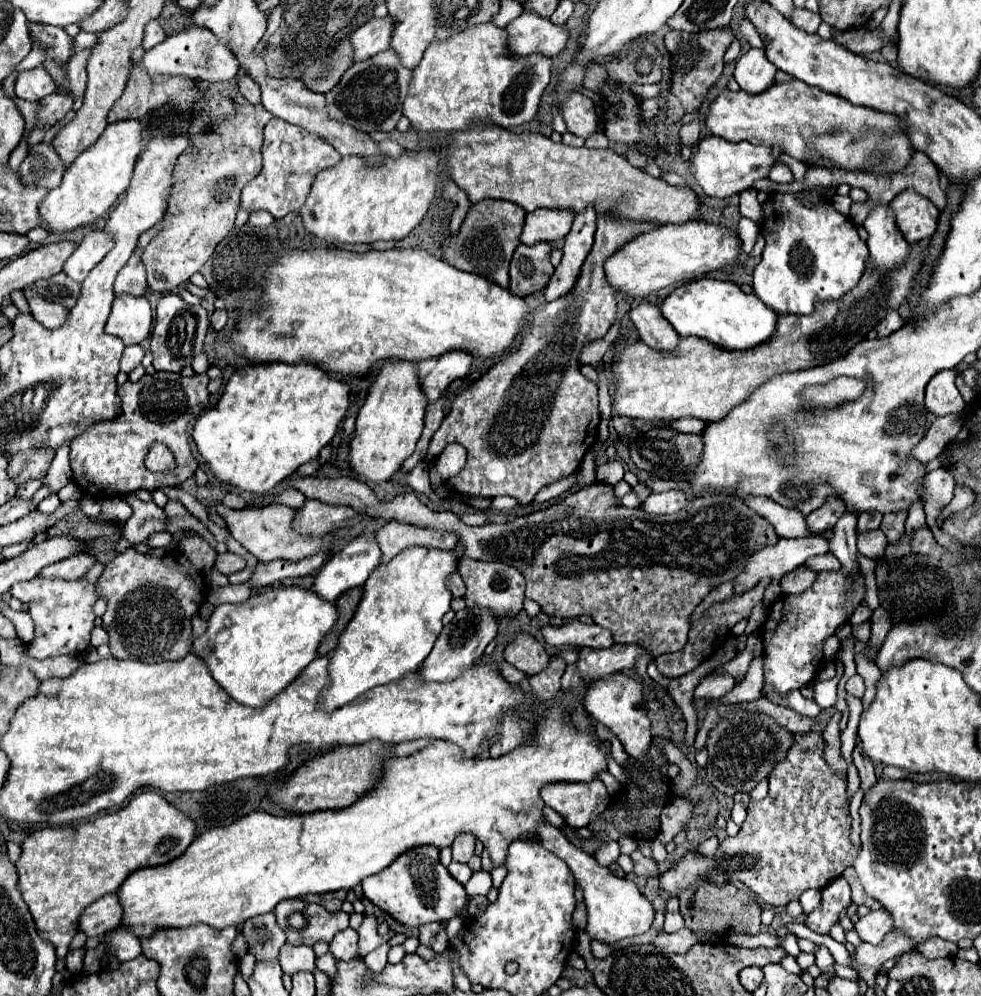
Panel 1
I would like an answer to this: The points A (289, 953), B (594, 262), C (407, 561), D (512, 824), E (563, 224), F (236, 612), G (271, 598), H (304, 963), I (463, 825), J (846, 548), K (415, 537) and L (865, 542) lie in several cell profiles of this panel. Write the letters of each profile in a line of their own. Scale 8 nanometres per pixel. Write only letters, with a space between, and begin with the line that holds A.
A H
B
C
D I
E
F G
J
K
L

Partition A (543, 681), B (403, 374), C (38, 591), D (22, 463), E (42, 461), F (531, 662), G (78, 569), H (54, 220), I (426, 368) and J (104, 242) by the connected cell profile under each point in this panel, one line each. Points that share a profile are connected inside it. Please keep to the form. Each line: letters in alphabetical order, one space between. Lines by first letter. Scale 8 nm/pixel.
A
B
C
D E
F
G
H
I
J

